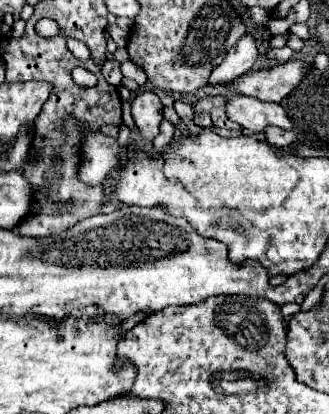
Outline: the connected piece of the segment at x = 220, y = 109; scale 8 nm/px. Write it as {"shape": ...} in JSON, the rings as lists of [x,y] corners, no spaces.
{"shape":[[[206,96],[194,104],[194,112],[210,114],[215,127],[229,130],[240,130],[241,127],[226,116],[226,98],[224,96]]]}

